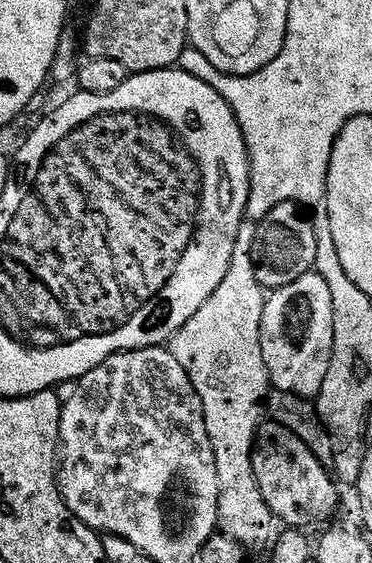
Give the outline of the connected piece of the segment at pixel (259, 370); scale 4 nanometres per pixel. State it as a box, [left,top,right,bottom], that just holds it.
[168,223,280,546]

